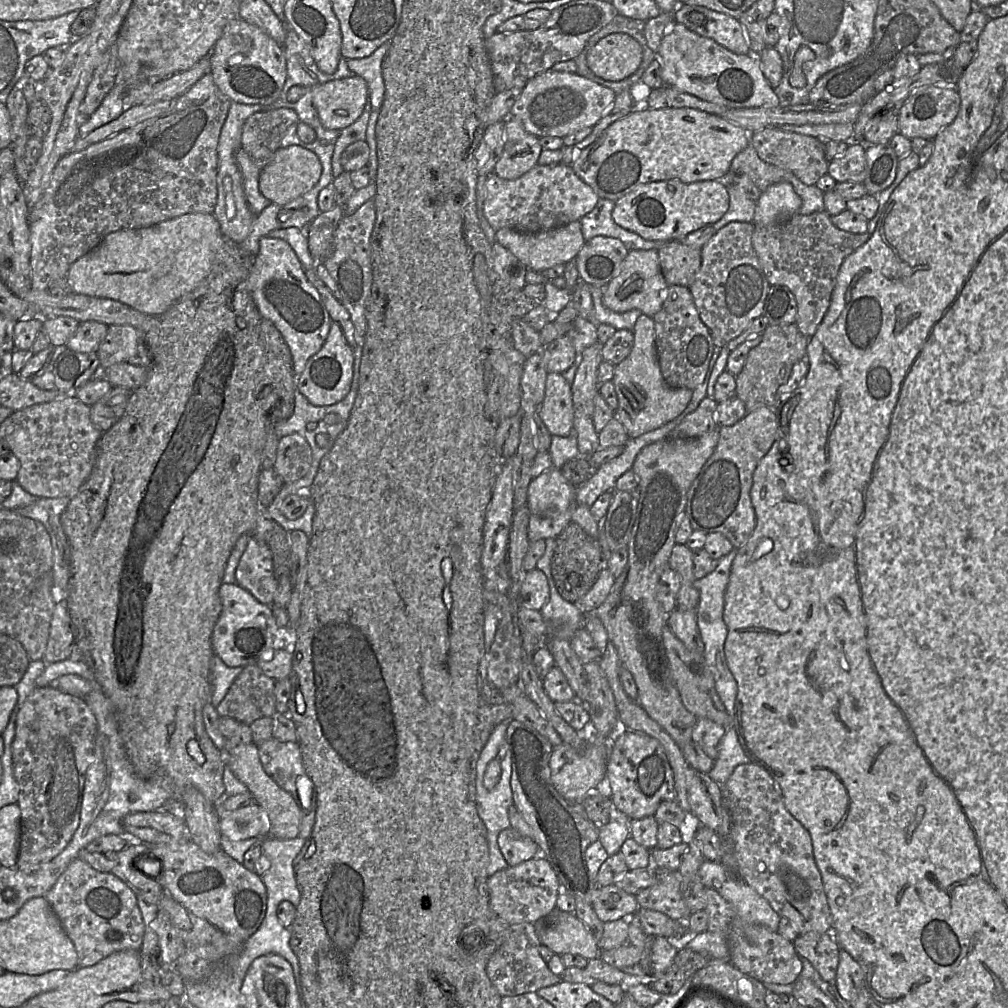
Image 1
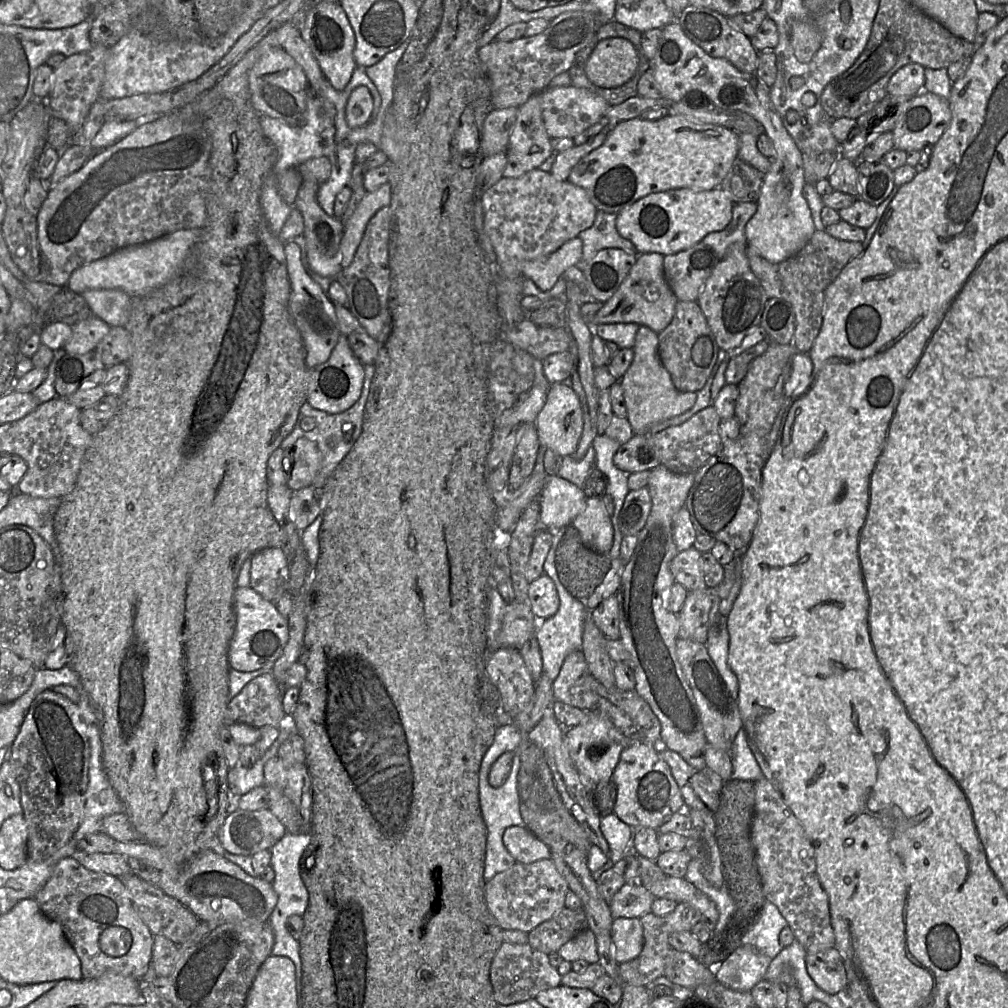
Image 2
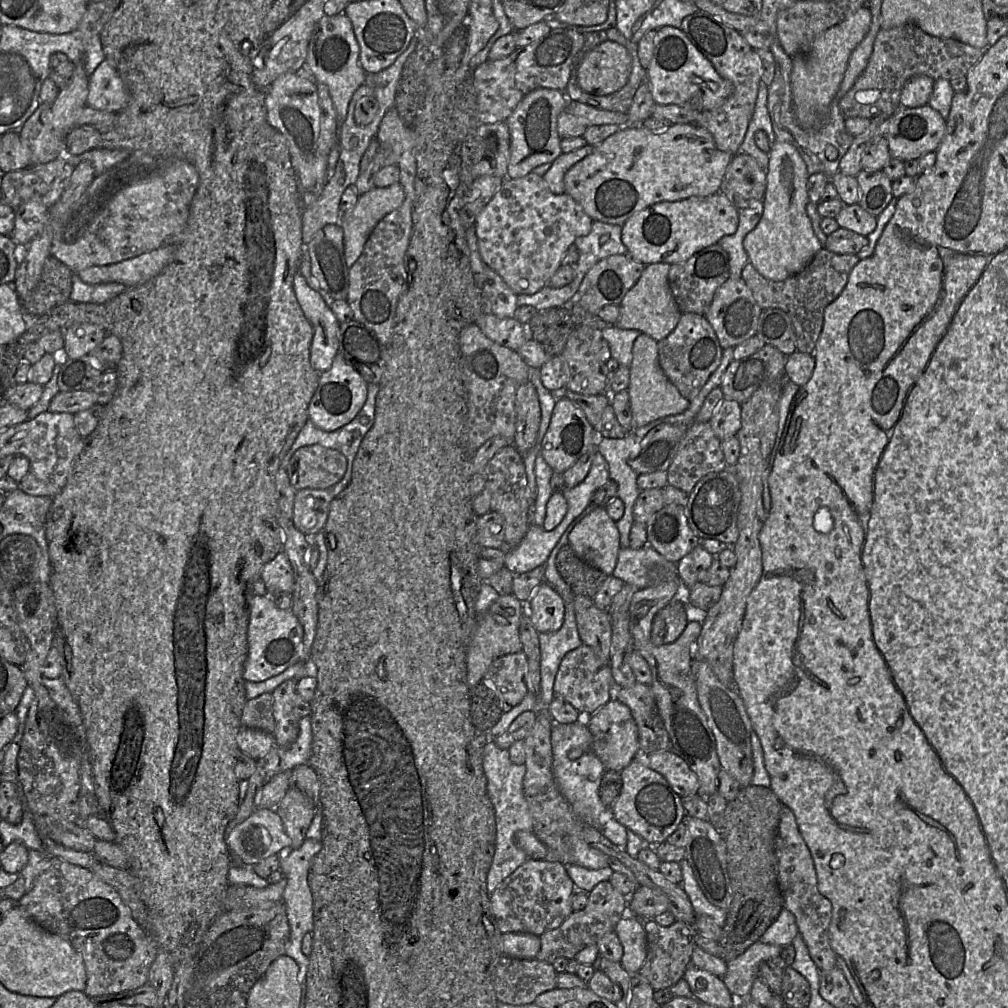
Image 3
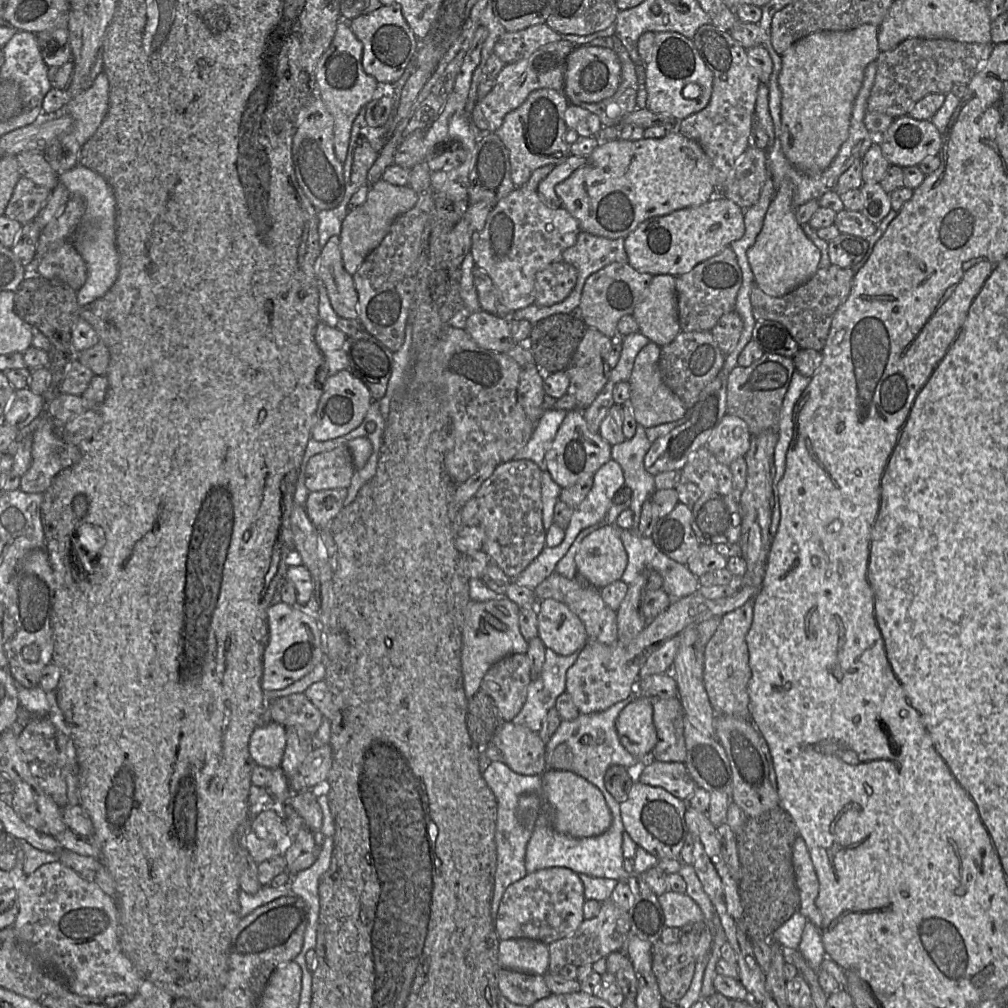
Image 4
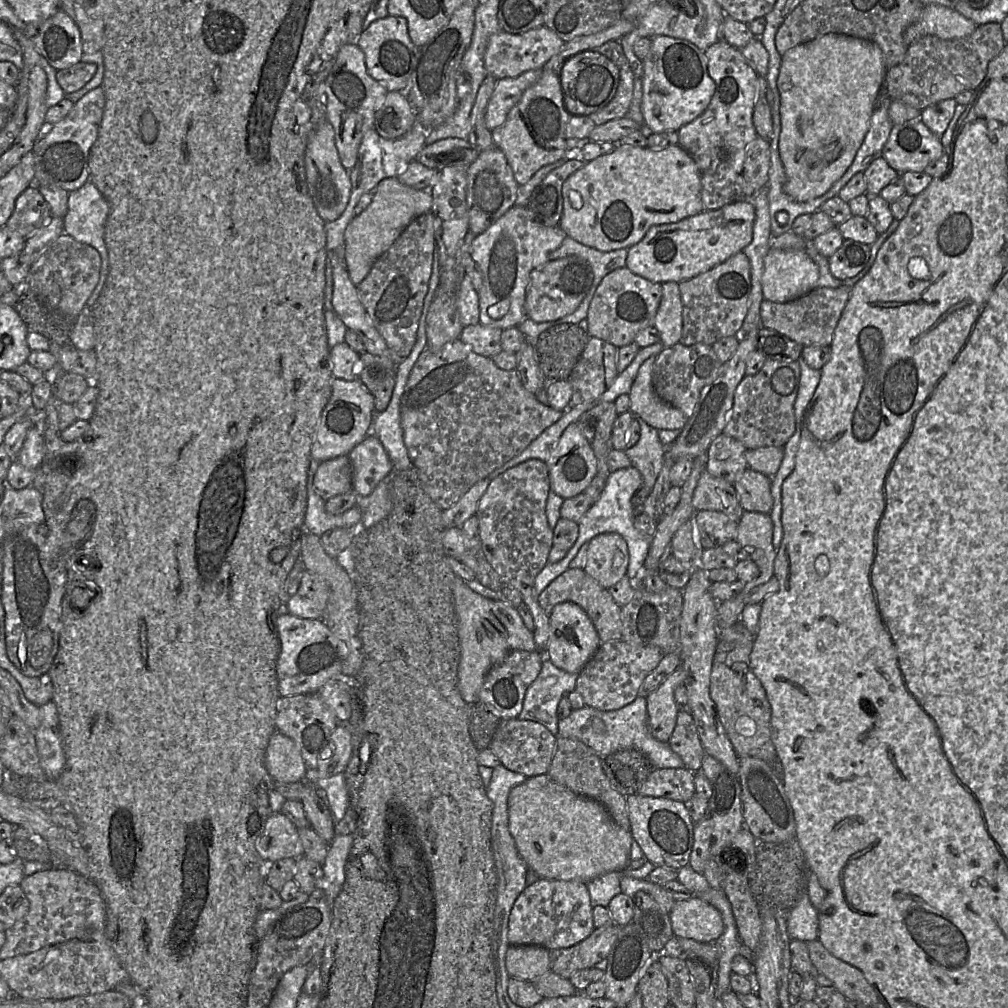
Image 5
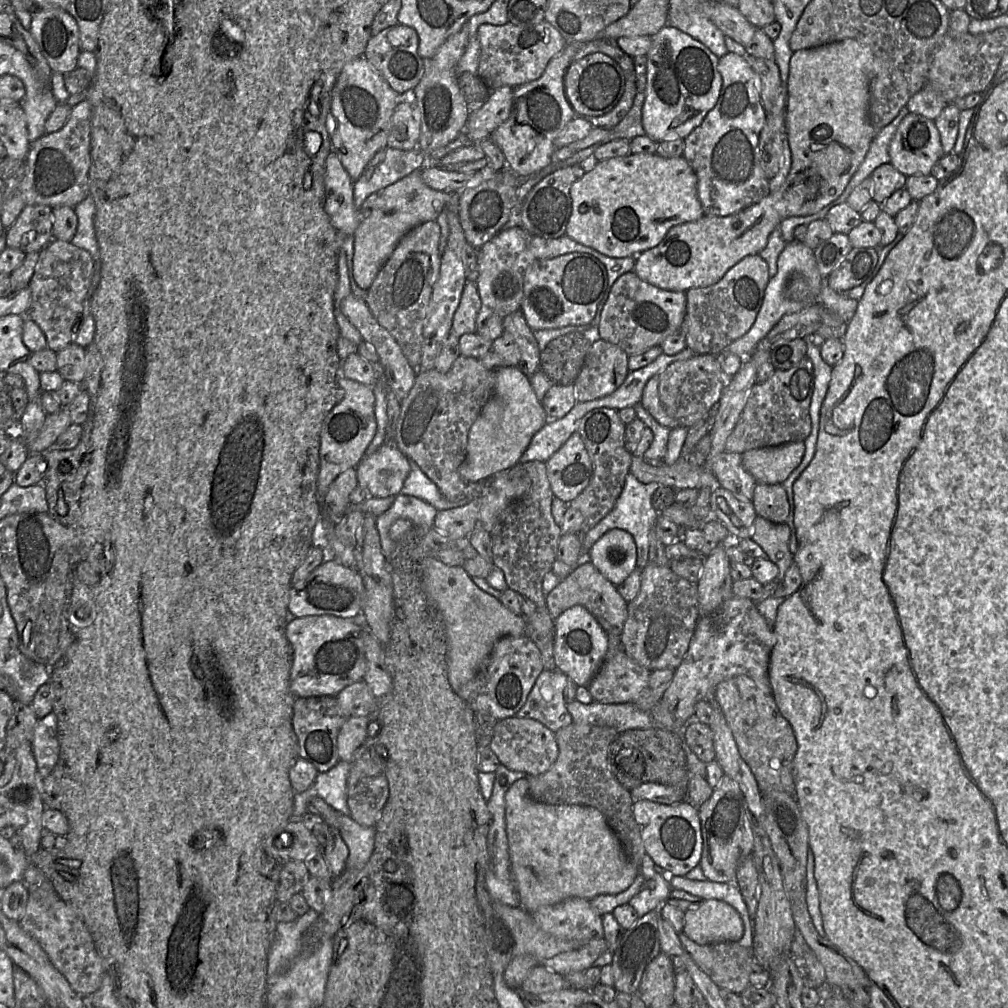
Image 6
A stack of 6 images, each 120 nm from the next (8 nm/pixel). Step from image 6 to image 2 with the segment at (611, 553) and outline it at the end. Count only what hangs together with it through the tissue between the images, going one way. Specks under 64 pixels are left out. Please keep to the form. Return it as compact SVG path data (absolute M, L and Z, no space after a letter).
M587 498L584 510L572 522L583 542L602 554L609 554L614 529L601 498Z

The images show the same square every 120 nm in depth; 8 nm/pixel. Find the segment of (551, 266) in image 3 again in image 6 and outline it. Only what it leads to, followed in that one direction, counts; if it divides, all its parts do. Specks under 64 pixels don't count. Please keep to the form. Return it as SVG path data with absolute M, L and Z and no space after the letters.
M522 226L502 229L477 249L478 277L475 283L481 308L476 318L476 333L492 341L503 334L504 318L521 309L525 271L536 260L529 250L529 235L532 234Z

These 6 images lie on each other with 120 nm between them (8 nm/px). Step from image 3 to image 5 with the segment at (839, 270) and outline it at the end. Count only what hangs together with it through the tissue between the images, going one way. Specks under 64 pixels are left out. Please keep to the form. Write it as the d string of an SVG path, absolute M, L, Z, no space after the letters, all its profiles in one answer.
M842 283L837 288L816 287L808 294L787 303L764 299L760 305L760 327L773 329L803 347L830 346L850 293L851 287Z

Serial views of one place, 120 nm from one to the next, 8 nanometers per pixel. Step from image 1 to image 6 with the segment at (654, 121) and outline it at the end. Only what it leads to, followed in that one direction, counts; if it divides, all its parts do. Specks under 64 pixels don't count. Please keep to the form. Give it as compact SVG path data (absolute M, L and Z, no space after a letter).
M631 153L627 156L614 157L599 161L592 170L585 172L579 180L572 184L570 195L572 199L572 213L566 227L566 235L578 243L594 248L597 251L614 258L628 256L636 257L640 253L657 246L673 226L696 221L704 216L704 211L698 198L697 177L684 156L663 158L656 154Z

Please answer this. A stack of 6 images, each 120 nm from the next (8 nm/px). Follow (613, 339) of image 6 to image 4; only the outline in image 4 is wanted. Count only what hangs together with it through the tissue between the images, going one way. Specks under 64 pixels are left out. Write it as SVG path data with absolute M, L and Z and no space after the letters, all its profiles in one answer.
M614 262L591 274L584 284L579 304L586 326L596 328L610 339L619 338L618 321L633 314L652 278L653 275L637 271L628 262Z

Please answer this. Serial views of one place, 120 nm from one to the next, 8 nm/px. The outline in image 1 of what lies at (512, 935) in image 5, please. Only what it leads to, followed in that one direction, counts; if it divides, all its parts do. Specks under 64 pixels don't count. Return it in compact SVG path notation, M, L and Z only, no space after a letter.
M541 855L488 877L490 907L509 925L540 923L556 908L561 885L548 861Z

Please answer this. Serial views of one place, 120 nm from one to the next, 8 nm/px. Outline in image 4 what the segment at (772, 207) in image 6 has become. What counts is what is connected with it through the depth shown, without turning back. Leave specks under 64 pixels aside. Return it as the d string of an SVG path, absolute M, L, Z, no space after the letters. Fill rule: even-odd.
M863 24L847 31L820 31L793 43L782 55L782 69L778 76L781 91L781 147L787 160L807 174L826 170L847 140L853 104L862 87L867 65L876 61L880 53L878 28ZM715 195L703 205L646 219L624 239L624 245L628 263L637 271L677 277L730 247L744 233L744 209L722 195Z

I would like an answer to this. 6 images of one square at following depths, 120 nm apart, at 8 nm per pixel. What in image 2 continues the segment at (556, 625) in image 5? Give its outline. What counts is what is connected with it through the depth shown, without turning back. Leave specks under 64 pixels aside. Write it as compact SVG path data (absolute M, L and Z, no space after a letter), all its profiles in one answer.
M543 574L528 586L527 601L538 621L554 616L560 605L553 581Z

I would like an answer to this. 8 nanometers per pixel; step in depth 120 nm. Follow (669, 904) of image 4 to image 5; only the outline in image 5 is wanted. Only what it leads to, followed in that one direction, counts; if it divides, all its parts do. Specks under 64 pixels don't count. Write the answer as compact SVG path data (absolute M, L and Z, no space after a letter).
M697 896L675 901L669 917L676 937L710 943L716 942L724 932L721 913Z

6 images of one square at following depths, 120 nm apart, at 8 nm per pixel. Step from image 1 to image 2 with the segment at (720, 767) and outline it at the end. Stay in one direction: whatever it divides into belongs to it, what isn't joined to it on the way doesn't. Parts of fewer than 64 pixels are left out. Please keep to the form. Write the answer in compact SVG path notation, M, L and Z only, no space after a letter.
M743 728L737 733L730 751L733 771L732 780L751 781L764 777L759 764L751 751L747 734Z

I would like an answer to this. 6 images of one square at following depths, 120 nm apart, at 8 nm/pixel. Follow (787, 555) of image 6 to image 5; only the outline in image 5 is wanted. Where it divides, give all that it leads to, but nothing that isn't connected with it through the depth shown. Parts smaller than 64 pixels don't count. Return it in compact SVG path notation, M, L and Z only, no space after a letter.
M744 510L737 530L737 541L747 550L758 566L759 576L746 583L743 591L732 599L746 600L750 590L774 577L777 550L773 545L773 523L769 514Z

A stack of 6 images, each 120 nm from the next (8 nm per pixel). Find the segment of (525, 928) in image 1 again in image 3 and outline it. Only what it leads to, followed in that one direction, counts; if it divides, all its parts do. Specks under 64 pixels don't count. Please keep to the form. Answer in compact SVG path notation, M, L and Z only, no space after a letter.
M502 955L495 969L496 997L511 1005L533 1003L538 995L557 987L556 976L551 963Z

